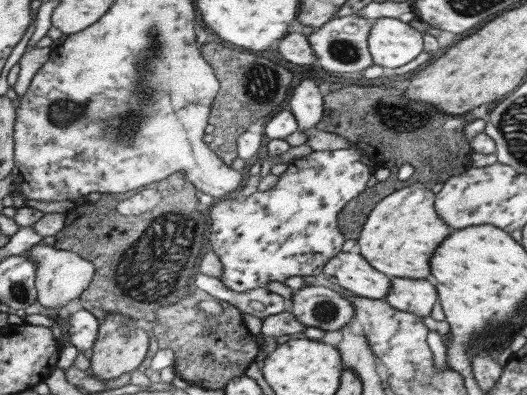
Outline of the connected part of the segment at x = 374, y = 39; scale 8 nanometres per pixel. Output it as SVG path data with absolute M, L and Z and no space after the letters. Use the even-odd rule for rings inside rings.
M396 18L373 19L367 37L367 50L372 64L397 68L421 54L422 33Z

